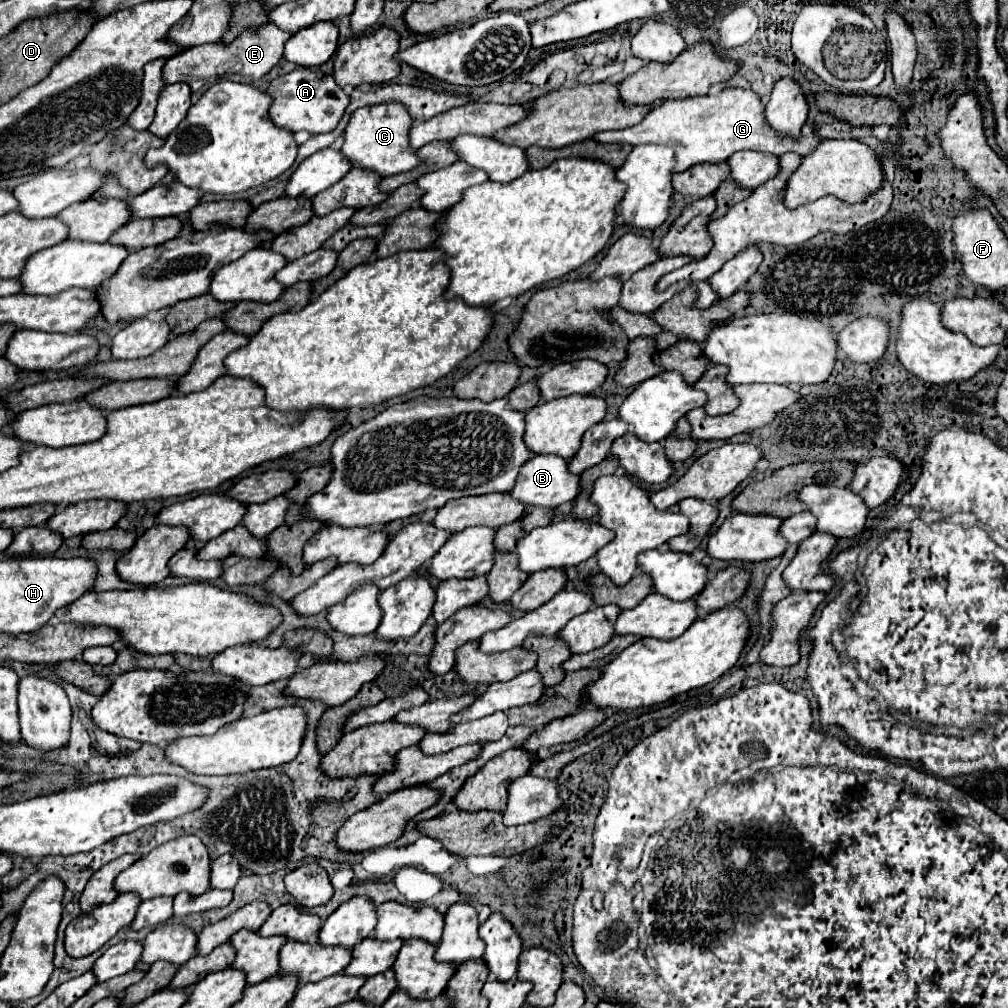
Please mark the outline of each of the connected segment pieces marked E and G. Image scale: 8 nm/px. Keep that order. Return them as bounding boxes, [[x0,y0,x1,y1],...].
[[163,24,291,92],[593,88,821,172]]

